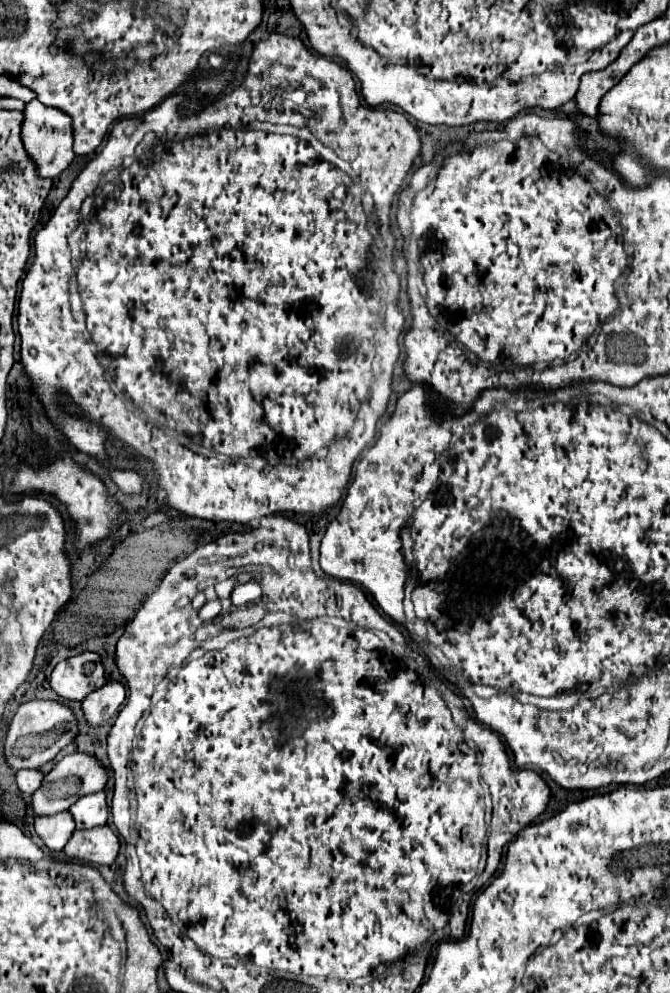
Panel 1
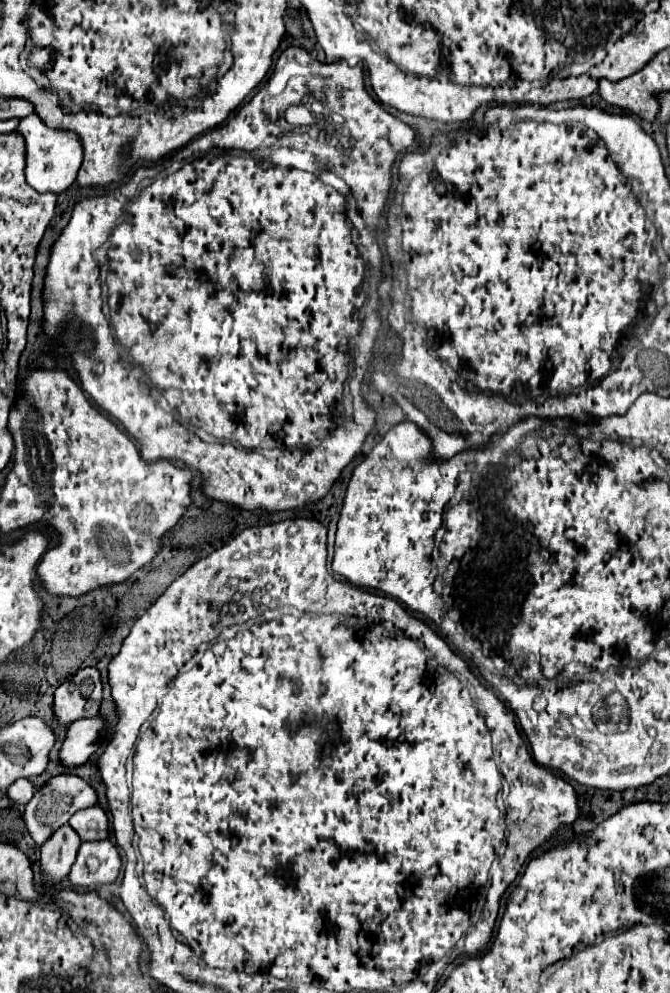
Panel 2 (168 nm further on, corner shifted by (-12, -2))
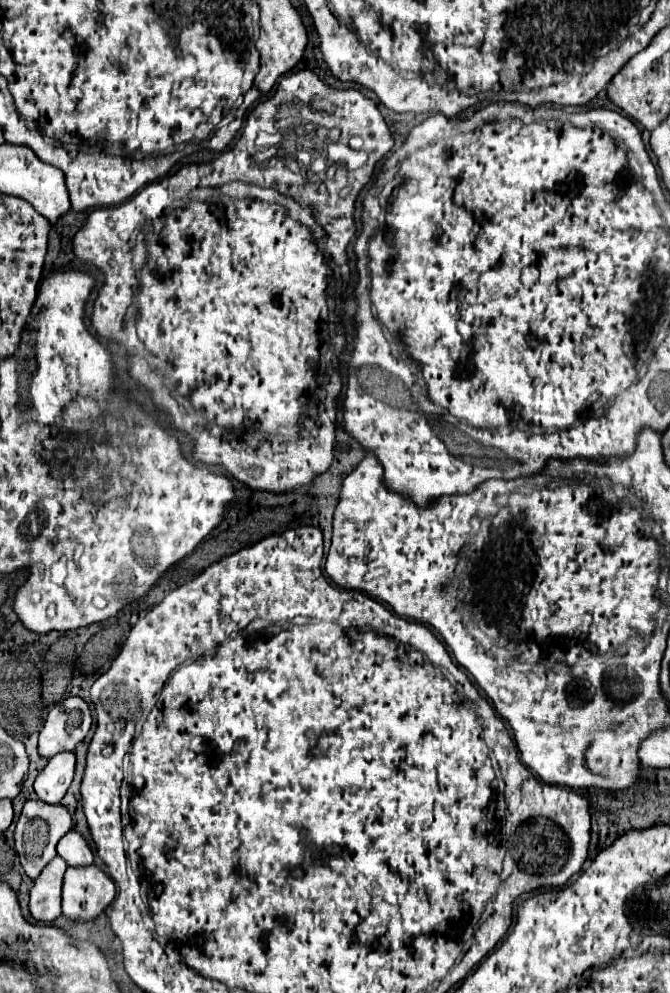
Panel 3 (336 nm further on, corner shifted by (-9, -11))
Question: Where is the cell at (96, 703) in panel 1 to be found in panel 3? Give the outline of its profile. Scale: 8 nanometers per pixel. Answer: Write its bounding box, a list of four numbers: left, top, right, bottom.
[34,752,74,804]

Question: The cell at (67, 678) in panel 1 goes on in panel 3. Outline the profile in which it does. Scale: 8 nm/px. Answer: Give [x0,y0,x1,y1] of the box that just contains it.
[38,696,90,758]

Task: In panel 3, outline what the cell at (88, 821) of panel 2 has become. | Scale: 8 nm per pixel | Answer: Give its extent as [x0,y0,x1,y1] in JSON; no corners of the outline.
[58,832,94,868]

